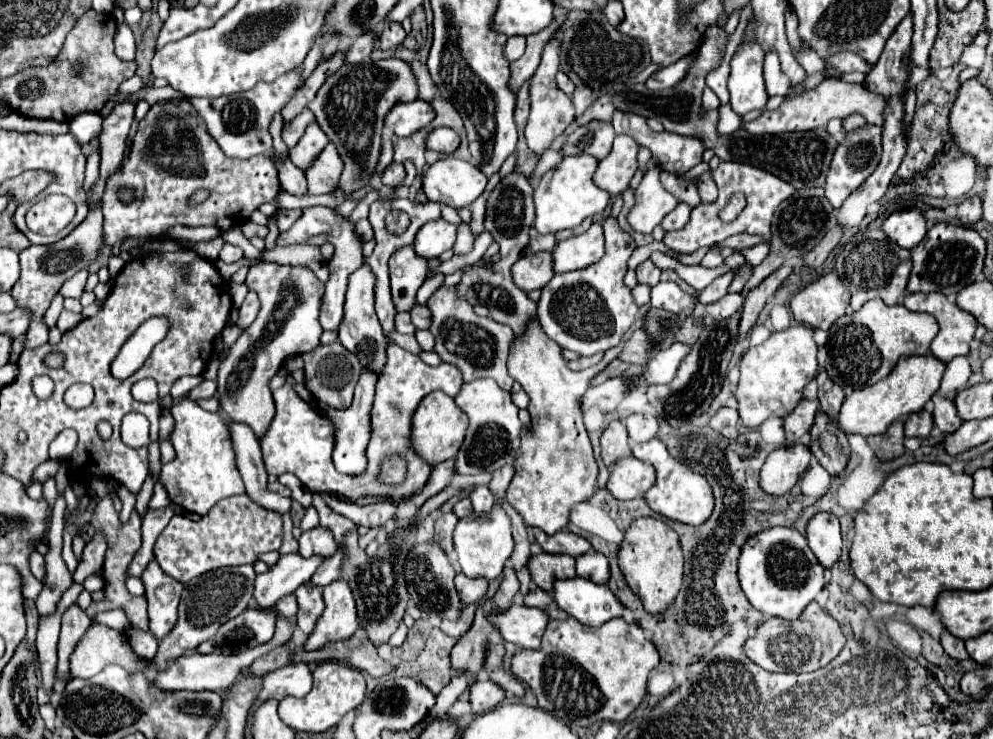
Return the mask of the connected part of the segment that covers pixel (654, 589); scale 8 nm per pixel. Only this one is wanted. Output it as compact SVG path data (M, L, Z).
M638 517L624 533L618 551L618 563L630 589L642 599L648 613L660 613L674 603L674 597L682 585L684 555L678 535L660 519Z

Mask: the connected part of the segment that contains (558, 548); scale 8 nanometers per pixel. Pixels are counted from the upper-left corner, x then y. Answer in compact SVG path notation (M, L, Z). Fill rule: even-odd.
M534 529L534 535L536 535L536 541L542 545L542 549L548 553L566 553L572 557L580 557L580 555L586 555L592 551L592 545L584 537L574 535L568 529L562 529L562 531L554 533L552 537L548 537L540 529Z

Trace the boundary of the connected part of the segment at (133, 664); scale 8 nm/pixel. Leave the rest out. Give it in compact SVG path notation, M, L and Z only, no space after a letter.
M92 625L70 655L72 677L88 679L110 663L120 665L132 673L142 667L138 655L132 651L128 637L122 631L110 629L106 625Z

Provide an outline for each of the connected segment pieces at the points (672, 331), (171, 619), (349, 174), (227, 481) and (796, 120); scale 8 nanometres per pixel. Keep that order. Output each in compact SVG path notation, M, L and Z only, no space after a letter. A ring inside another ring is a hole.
M664 271L662 275L660 275L660 279L662 281L674 281L674 283L678 283L684 291L688 291L688 293L692 293L694 295L694 299L696 299L696 307L694 307L694 313L690 315L690 317L680 317L680 315L670 315L670 313L666 313L666 311L656 311L656 309L650 309L648 313L646 313L646 317L644 317L644 325L642 325L642 329L650 335L650 339L654 339L654 343L658 343L658 351L664 351L664 349L668 349L672 343L684 343L684 345L692 345L696 339L698 339L698 335L700 335L700 331L706 327L706 325L710 325L710 323L714 323L714 321L718 321L718 319L726 319L726 317L730 317L732 313L736 313L740 307L742 307L742 295L740 293L728 293L724 299L720 299L720 301L716 301L716 303L710 303L710 305L702 305L700 301L698 301L698 293L694 291L694 289L690 289L674 271Z
M152 559L142 573L142 581L146 585L146 601L148 601L148 617L150 617L150 631L154 631L156 639L164 639L170 629L174 629L178 619L178 601L182 595L184 585L176 579L170 579L158 567L158 561Z
M382 59L370 63L342 65L316 93L314 101L306 107L314 113L316 123L336 145L342 155L344 171L336 191L350 195L366 185L376 173L380 147L382 147L382 125L394 103L406 103L416 99L416 81L412 69L402 59Z
M186 397L180 403L172 405L170 413L174 417L174 431L170 439L174 443L176 457L170 463L162 465L158 477L158 483L162 483L162 487L166 489L170 501L190 513L206 515L210 507L220 499L244 493L244 483L234 461L230 431L224 419L218 413L204 411L196 401L190 401Z
M826 79L816 89L808 91L800 97L786 99L776 111L764 111L757 119L748 121L744 125L744 129L752 135L786 133L786 131L812 131L812 129L824 127L834 117L844 119L852 113L862 113L868 123L882 125L882 111L884 111L882 99L878 99L878 95L870 93L864 85L852 85L852 83L844 83L838 79Z

